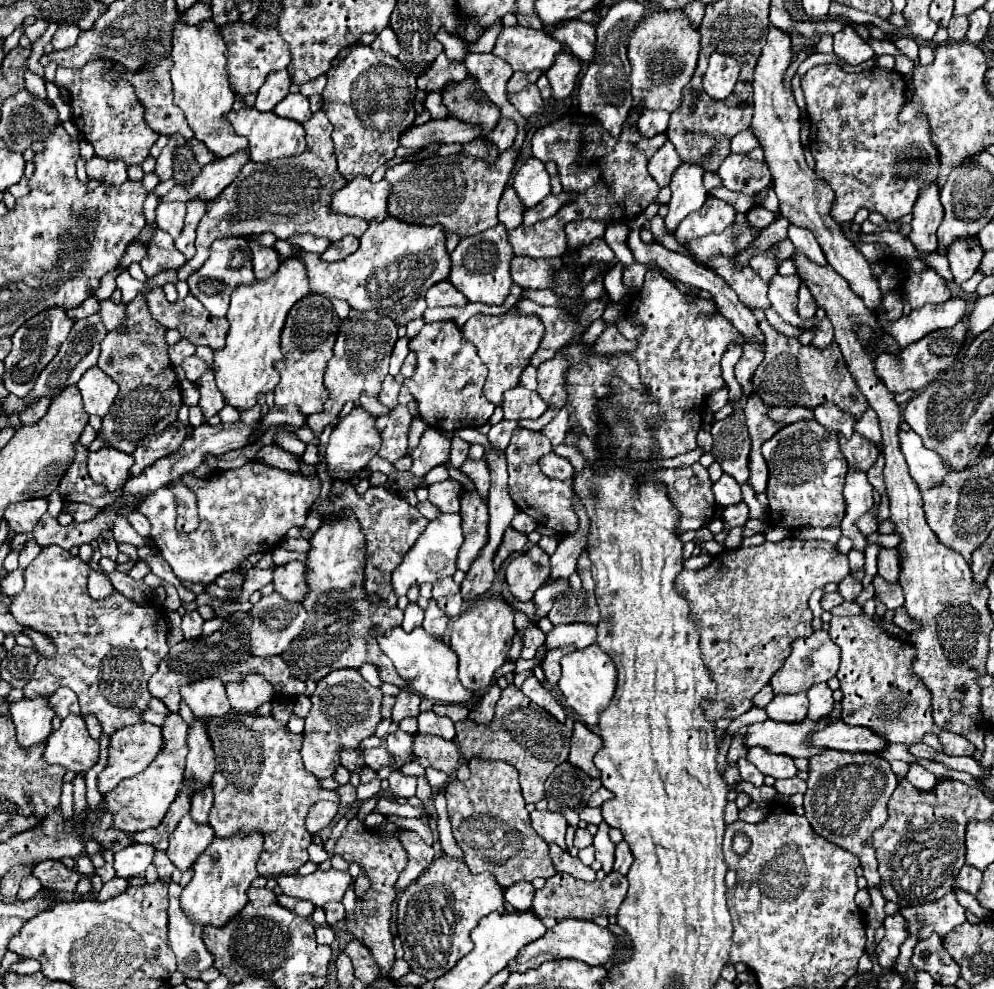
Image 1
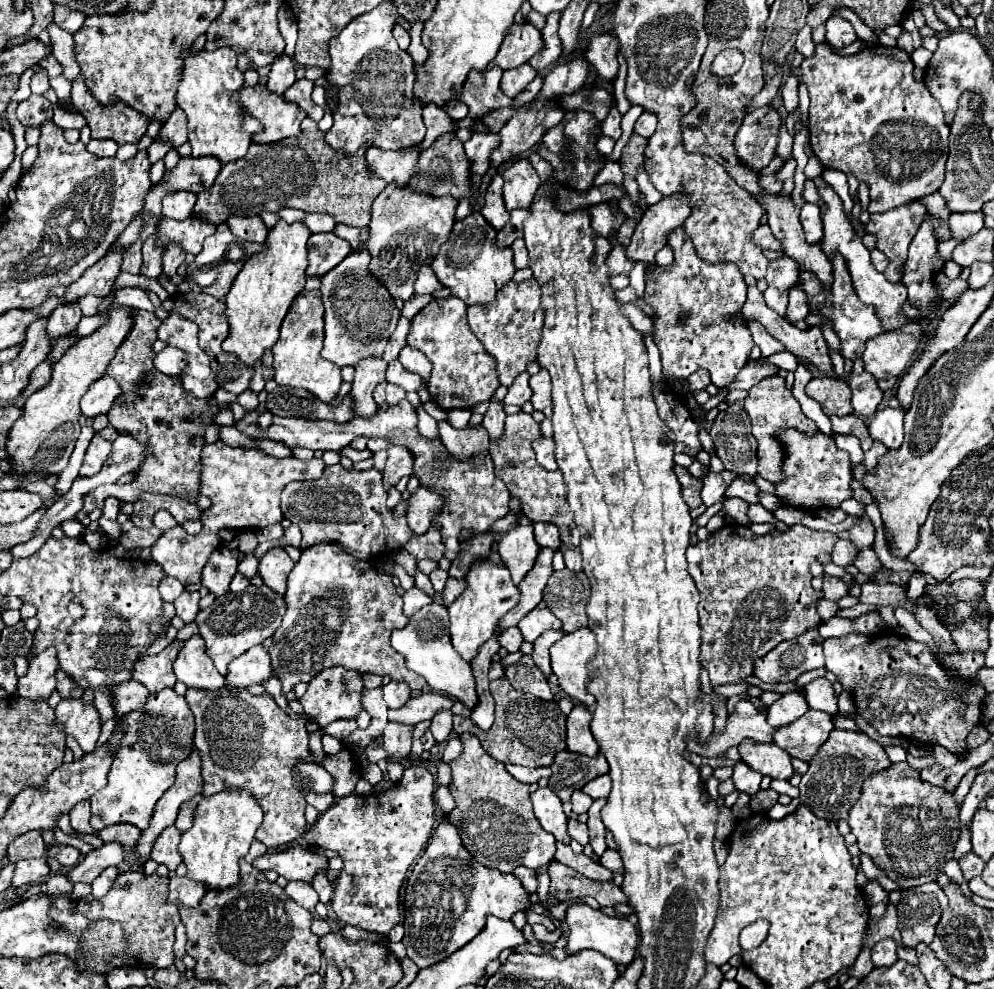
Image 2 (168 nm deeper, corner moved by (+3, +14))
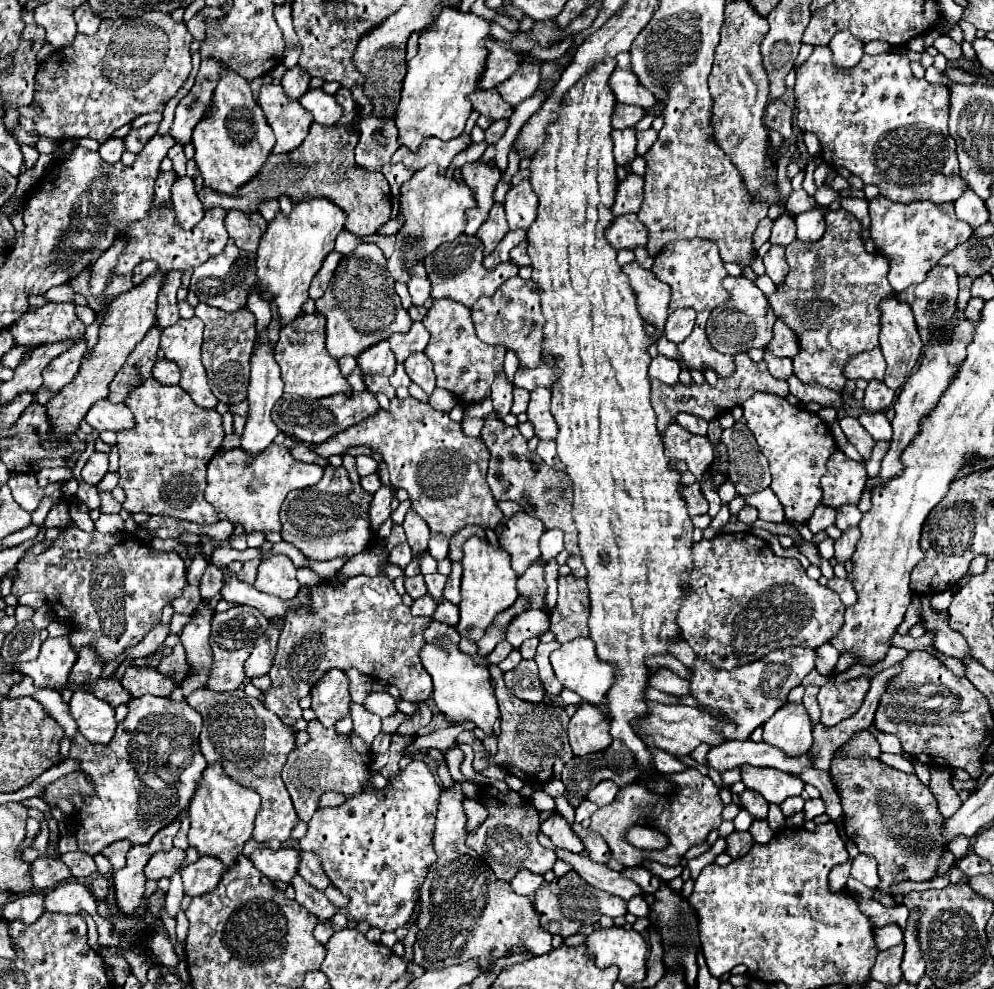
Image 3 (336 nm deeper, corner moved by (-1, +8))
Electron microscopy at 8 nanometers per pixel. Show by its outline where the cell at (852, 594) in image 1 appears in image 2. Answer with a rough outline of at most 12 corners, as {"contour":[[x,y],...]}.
{"contour":[[838,539],[830,555],[836,565],[852,565],[858,549]]}

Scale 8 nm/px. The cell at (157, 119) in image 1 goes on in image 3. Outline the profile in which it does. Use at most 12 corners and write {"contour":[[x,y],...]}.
{"contour":[[170,13],[102,21],[38,67],[36,131],[98,143],[182,89]]}

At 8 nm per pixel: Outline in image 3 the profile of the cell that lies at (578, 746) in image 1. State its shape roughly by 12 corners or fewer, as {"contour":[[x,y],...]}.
{"contour":[[580,703],[568,723],[574,755],[612,743],[606,715]]}

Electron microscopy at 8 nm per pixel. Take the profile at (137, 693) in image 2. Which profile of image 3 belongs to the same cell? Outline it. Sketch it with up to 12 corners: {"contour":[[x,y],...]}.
{"contour":[[98,679],[90,691],[118,707],[130,703],[132,695],[112,679]]}

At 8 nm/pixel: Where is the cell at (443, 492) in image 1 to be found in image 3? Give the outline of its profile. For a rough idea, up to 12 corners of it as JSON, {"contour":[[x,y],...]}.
{"contour":[[410,507],[402,523],[412,553],[428,547],[426,521]]}

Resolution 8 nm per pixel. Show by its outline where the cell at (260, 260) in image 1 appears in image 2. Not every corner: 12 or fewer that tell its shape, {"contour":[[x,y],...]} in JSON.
{"contour":[[260,215],[228,221],[230,231],[252,243],[266,241],[266,225]]}

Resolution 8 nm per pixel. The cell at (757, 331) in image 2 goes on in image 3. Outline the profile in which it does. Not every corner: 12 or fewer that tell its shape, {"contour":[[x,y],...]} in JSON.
{"contour":[[764,347],[764,361],[774,377],[792,375],[792,359],[778,359]]}

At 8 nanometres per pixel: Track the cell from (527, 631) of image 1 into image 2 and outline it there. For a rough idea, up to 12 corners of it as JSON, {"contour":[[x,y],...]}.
{"contour":[[510,627],[498,635],[500,647],[514,653],[522,645],[518,627]]}

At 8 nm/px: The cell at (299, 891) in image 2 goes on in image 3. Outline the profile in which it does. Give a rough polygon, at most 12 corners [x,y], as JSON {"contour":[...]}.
{"contour":[[300,875],[290,883],[296,903],[328,921],[338,909]]}

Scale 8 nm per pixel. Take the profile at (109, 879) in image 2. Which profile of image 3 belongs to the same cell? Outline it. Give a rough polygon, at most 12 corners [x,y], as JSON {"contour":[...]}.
{"contour":[[106,877],[92,881],[94,897],[98,901],[108,897],[110,881]]}

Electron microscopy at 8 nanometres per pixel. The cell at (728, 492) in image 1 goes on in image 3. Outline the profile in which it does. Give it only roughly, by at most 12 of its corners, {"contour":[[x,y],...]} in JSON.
{"contour":[[770,489],[744,497],[762,521],[780,523],[784,511]]}

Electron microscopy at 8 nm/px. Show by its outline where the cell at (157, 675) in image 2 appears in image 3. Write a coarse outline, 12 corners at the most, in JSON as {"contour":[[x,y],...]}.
{"contour":[[128,667],[124,689],[134,697],[146,693],[170,697],[174,679],[154,667]]}

